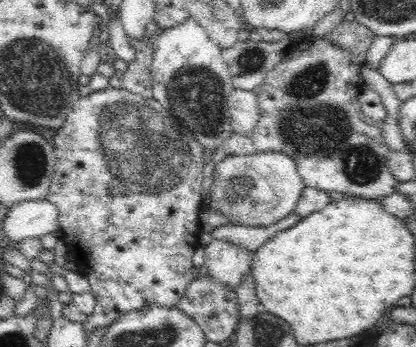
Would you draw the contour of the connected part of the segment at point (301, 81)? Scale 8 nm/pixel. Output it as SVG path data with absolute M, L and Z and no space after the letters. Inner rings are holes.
M343 21L322 38L306 36L289 49L283 59L253 90L260 113L251 139L258 152L275 150L291 156L305 186L338 192L341 196L380 199L397 192L400 183L389 170L391 148L382 136L382 124L372 121L360 110L358 95L364 86L359 74L376 34L358 21Z

